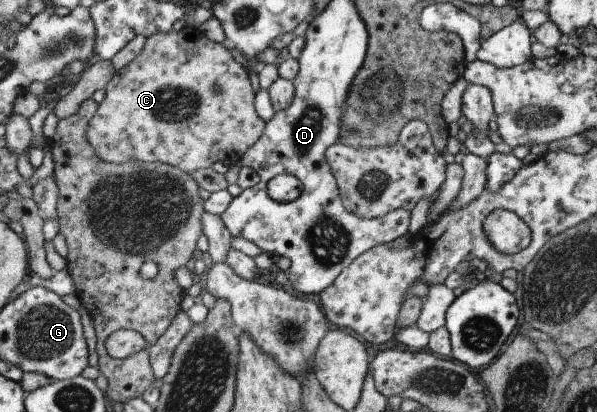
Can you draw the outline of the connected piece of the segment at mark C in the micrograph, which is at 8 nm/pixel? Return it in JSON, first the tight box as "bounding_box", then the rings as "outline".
{"bounding_box":[85,27,264,172],"outline":[[[186,27],[185,29],[174,31],[169,30],[167,33],[155,33],[149,35],[144,41],[141,51],[125,66],[115,70],[109,83],[105,85],[103,100],[97,104],[95,115],[91,116],[87,129],[85,129],[85,139],[91,147],[91,151],[105,163],[127,163],[131,161],[145,161],[145,163],[167,163],[171,167],[177,167],[183,172],[192,172],[199,169],[210,168],[215,161],[221,161],[226,166],[233,166],[241,159],[241,155],[246,149],[259,139],[263,133],[264,121],[261,119],[253,108],[254,92],[249,84],[246,69],[235,62],[231,53],[223,48],[220,43],[207,39],[198,28]]]}

